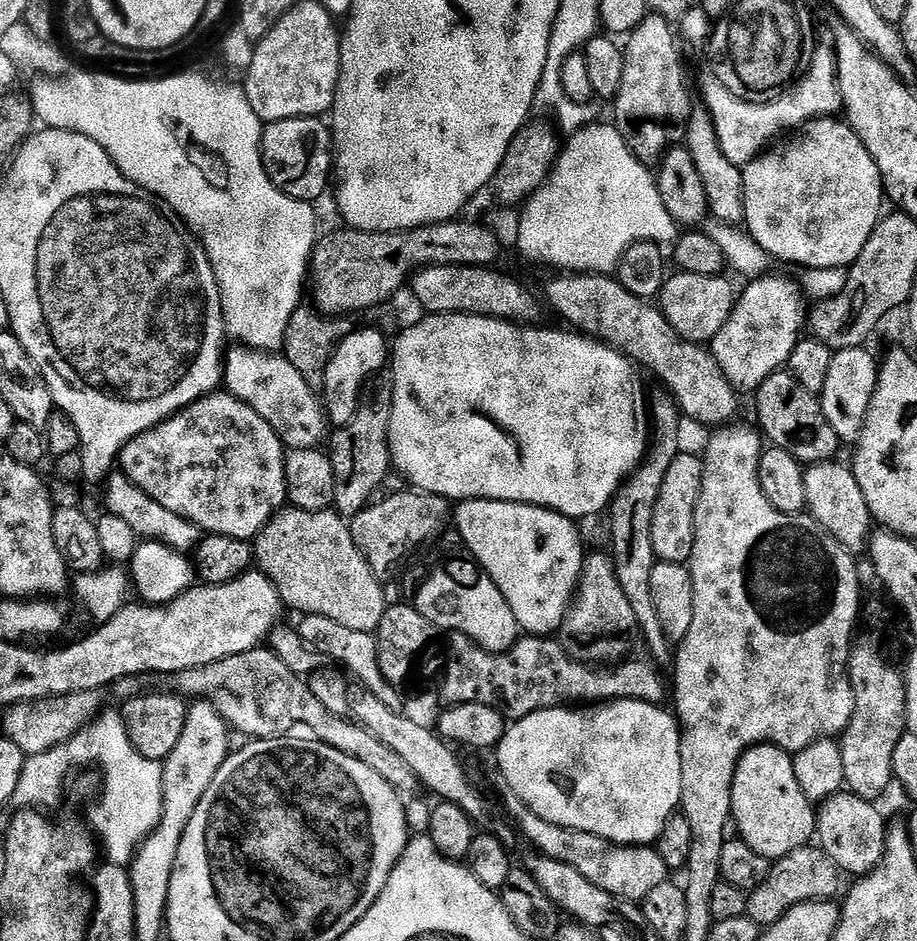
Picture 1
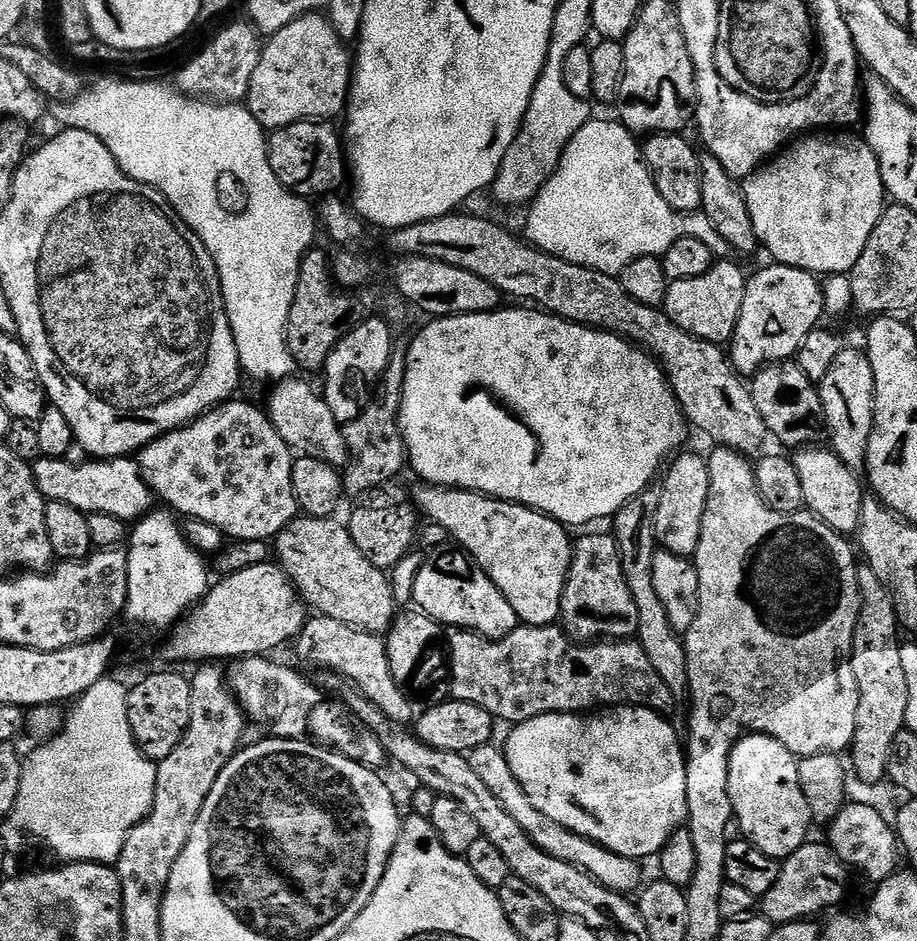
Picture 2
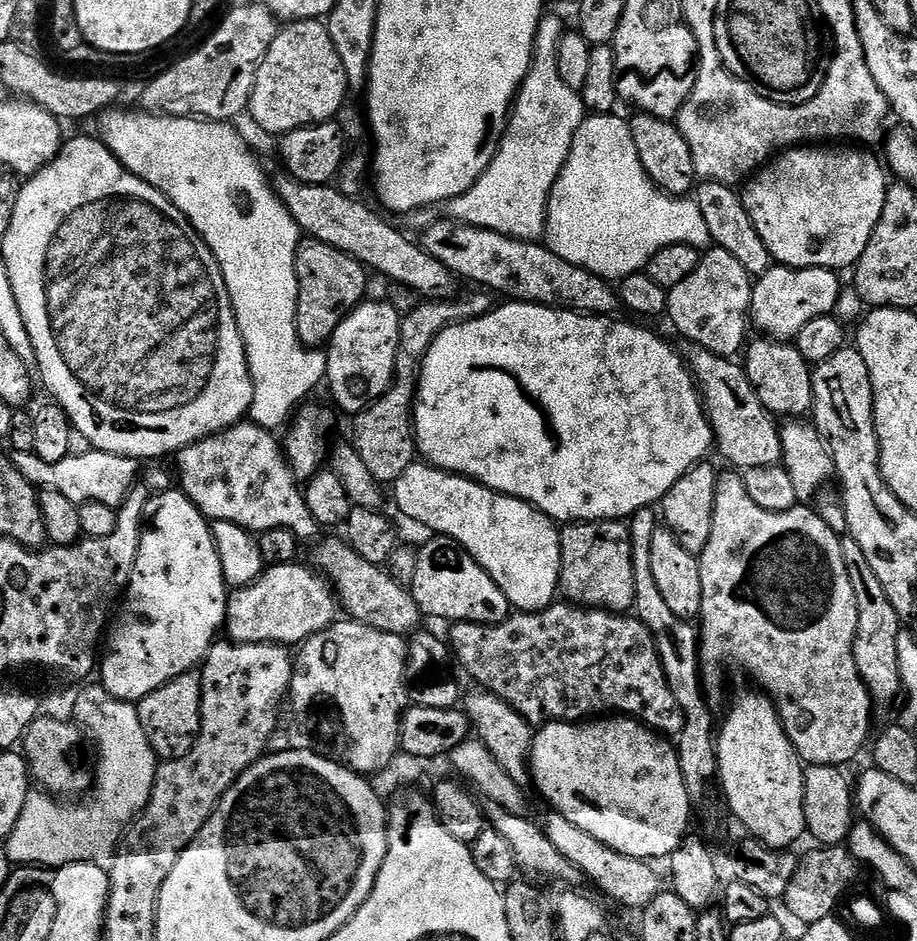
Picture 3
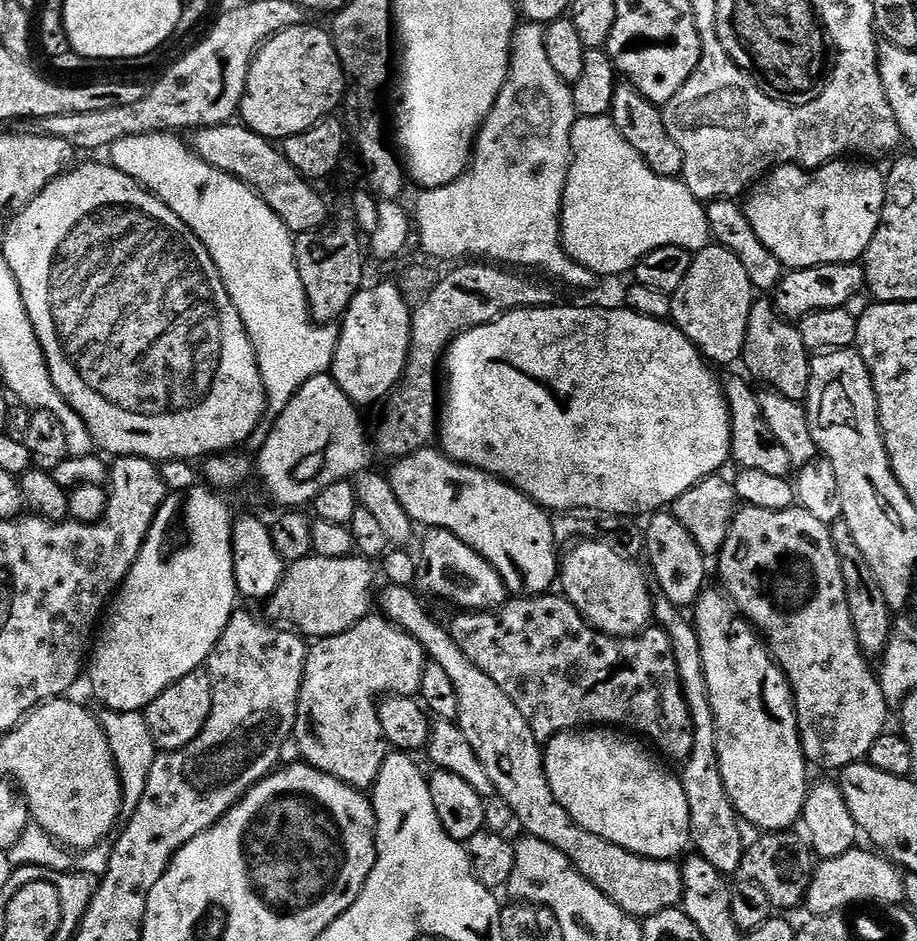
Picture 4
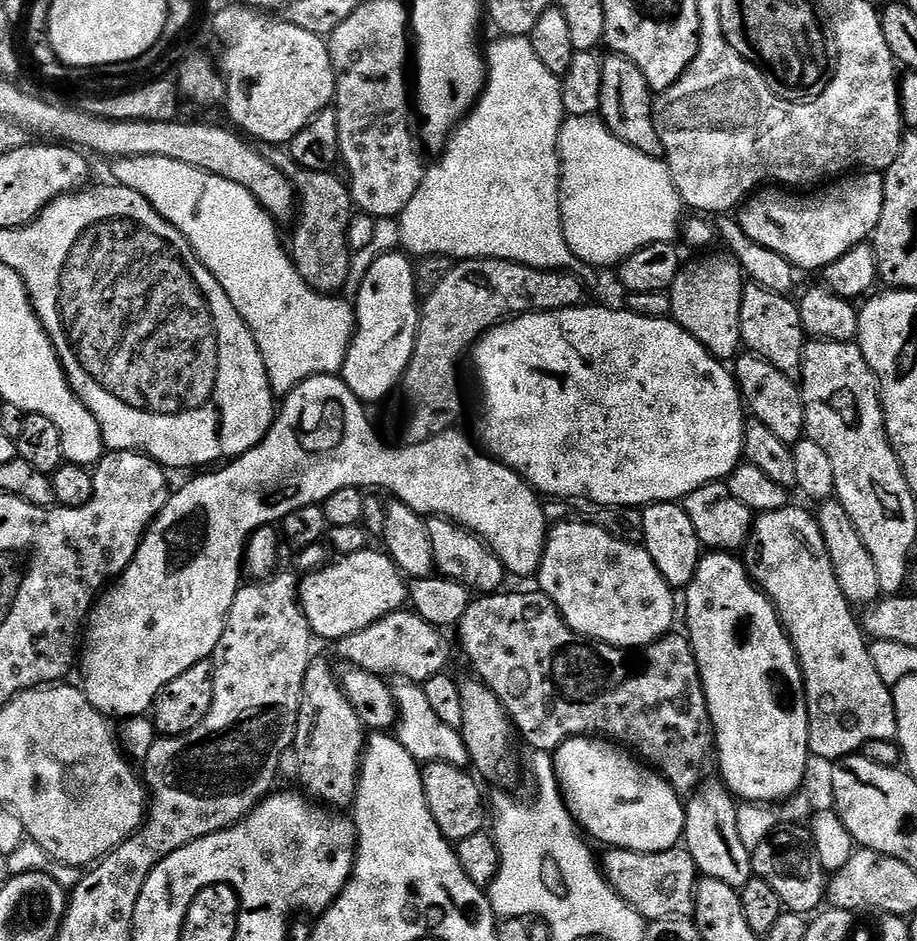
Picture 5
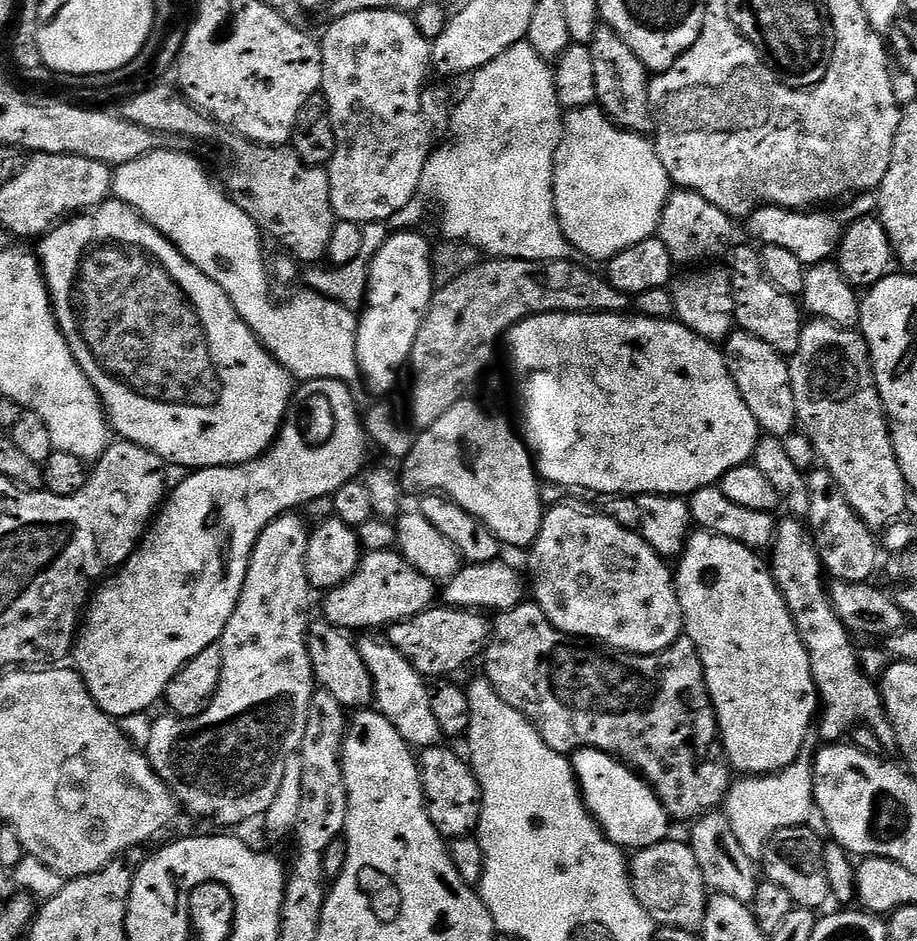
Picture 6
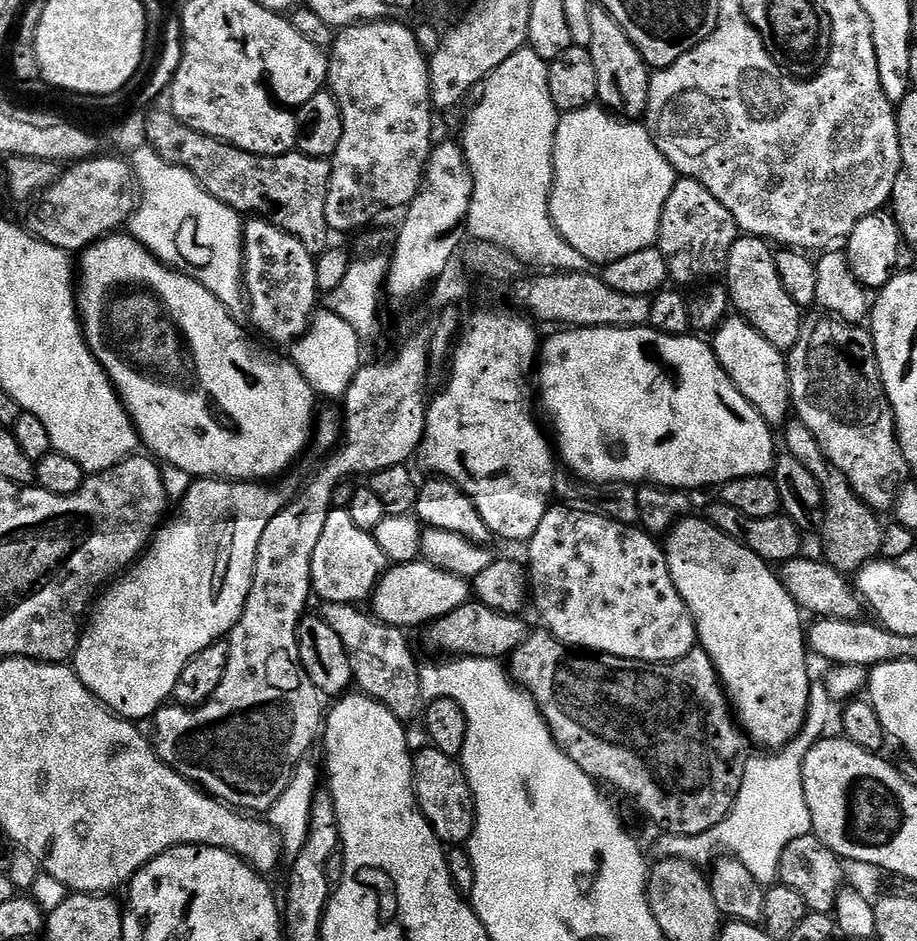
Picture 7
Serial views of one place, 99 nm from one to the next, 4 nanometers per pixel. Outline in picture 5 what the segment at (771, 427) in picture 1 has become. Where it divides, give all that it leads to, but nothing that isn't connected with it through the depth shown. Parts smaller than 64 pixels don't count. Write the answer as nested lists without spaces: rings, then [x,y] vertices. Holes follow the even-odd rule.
[[[745,283],[742,294],[742,330],[740,338],[743,347],[751,355],[761,356],[770,366],[787,374],[799,373],[804,357],[806,333],[800,317],[800,306],[795,299],[779,296],[762,286]]]

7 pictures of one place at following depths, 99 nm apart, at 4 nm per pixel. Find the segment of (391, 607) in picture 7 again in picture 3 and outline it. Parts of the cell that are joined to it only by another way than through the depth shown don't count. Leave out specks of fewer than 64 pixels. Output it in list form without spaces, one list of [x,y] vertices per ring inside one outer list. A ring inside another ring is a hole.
[[[300,563],[265,567],[256,580],[237,587],[229,595],[226,615],[229,641],[299,646],[334,623],[338,616],[338,597],[332,585],[307,563]]]

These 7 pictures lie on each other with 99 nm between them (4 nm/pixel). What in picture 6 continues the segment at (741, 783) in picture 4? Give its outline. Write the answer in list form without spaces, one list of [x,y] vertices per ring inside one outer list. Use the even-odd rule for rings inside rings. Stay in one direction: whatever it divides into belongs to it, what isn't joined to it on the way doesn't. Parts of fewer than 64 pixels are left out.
[[[696,530],[689,536],[688,546],[674,568],[684,630],[694,642],[704,667],[724,753],[737,773],[749,777],[771,776],[793,767],[805,751],[808,731],[811,728],[813,731],[818,716],[810,654],[798,634],[798,626],[778,590],[769,565],[765,561],[763,564],[756,556],[759,555],[745,544]]]

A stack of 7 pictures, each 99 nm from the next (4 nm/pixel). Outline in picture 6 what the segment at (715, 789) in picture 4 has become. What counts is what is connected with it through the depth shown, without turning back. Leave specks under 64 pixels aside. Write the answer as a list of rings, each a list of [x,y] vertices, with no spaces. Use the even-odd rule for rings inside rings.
[[[717,810],[701,816],[691,825],[690,843],[694,850],[694,858],[698,858],[698,866],[702,870],[702,878],[713,893],[721,892],[730,898],[738,898],[738,902],[751,905],[758,894],[758,886],[762,883],[757,861],[738,842],[734,834],[734,826],[730,826],[727,815]]]

